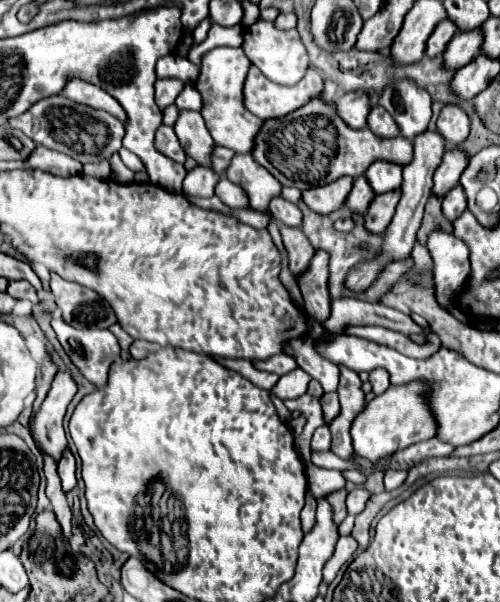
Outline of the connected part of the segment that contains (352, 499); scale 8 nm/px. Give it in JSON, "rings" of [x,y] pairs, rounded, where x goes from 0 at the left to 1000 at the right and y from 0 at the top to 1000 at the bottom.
{"rings":[[[712,811],[696,821],[692,841],[696,841],[696,854],[720,854],[732,844],[732,834],[740,831],[740,817],[732,811]]]}

